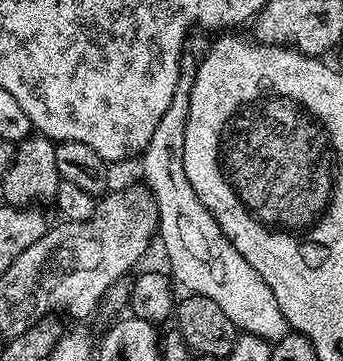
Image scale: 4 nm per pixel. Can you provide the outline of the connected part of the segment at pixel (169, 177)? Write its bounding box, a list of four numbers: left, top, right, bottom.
[142,30,290,344]

